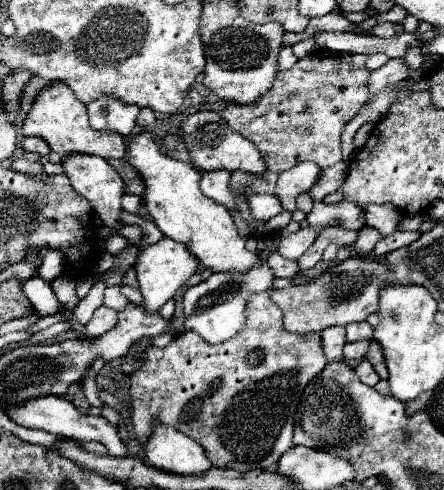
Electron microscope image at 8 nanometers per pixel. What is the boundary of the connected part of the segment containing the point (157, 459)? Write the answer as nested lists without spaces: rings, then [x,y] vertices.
[[[153,420],[153,434],[147,438],[145,456],[151,466],[177,474],[201,474],[211,468],[203,448],[183,432]]]

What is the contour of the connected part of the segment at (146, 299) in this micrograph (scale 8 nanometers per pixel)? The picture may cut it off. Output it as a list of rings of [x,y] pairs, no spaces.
[[[163,236],[157,244],[145,248],[135,264],[135,270],[137,270],[137,280],[139,280],[139,290],[141,290],[141,296],[143,296],[143,302],[139,304],[145,312],[159,312],[163,308],[165,302],[169,302],[177,288],[181,284],[185,284],[197,270],[199,270],[199,264],[197,260],[187,252],[187,248],[181,244],[181,242],[175,242],[167,236]]]

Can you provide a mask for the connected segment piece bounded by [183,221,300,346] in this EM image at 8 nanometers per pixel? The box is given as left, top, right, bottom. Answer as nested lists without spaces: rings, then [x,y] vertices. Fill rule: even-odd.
[[[291,221],[285,228],[281,229],[275,236],[265,240],[265,250],[259,254],[259,264],[249,268],[245,274],[239,272],[215,272],[205,282],[191,286],[183,296],[183,312],[185,312],[185,330],[197,332],[207,344],[221,344],[235,336],[247,322],[245,308],[251,296],[259,292],[273,290],[275,272],[267,264],[267,252],[276,250],[280,238],[293,233],[300,228],[300,223]]]

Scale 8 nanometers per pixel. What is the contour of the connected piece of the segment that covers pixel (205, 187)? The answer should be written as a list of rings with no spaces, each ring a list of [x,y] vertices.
[[[209,170],[203,172],[201,176],[201,190],[213,198],[219,204],[225,204],[227,208],[235,208],[243,214],[243,208],[247,208],[247,204],[243,202],[243,198],[235,198],[229,190],[229,172],[227,170]]]

